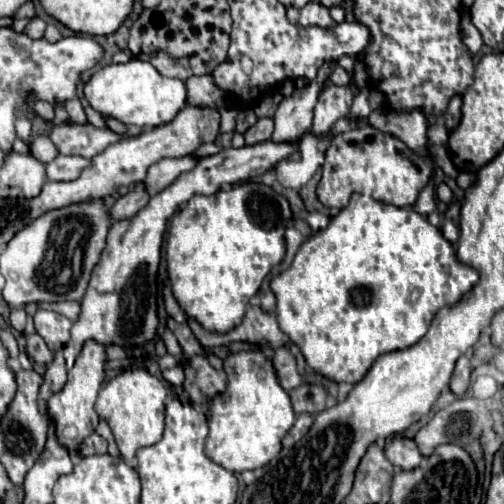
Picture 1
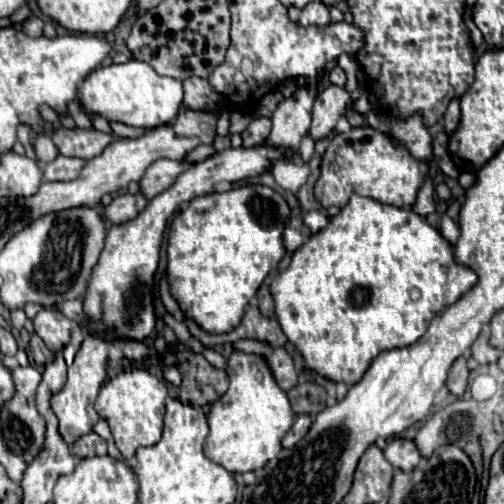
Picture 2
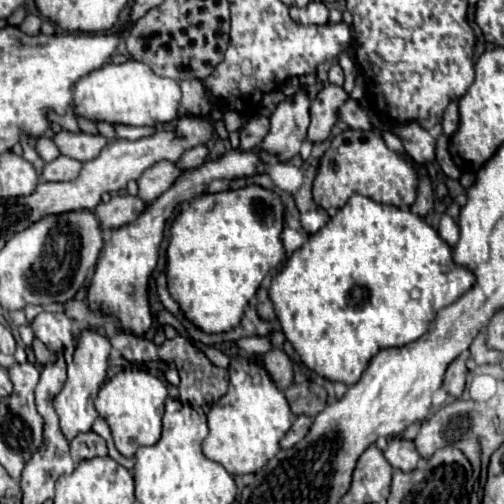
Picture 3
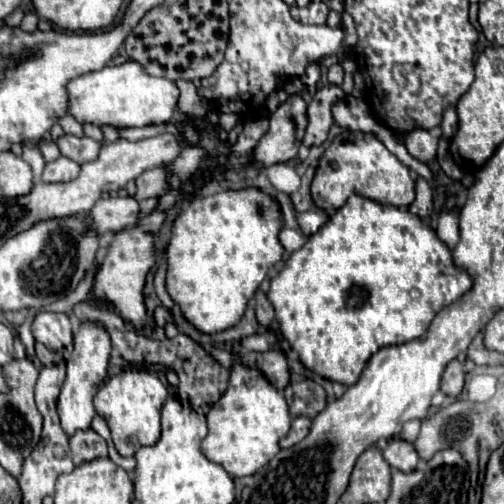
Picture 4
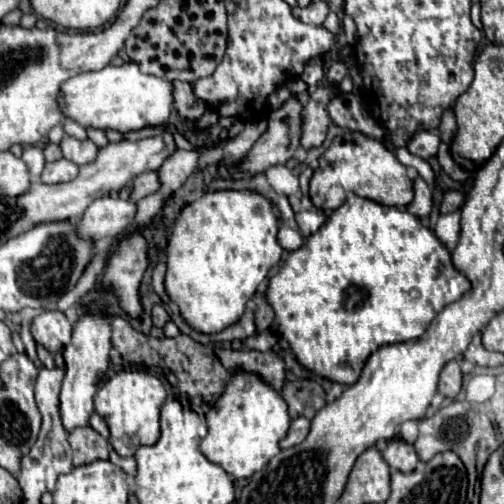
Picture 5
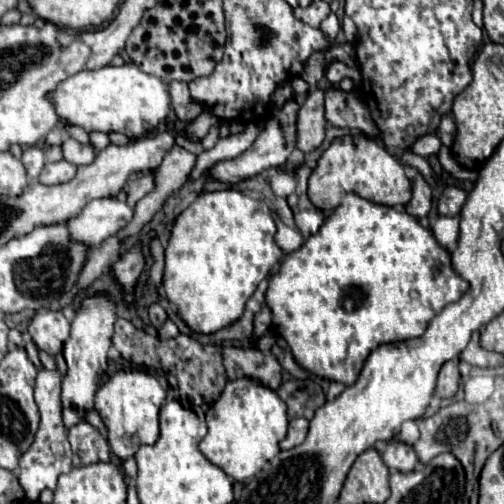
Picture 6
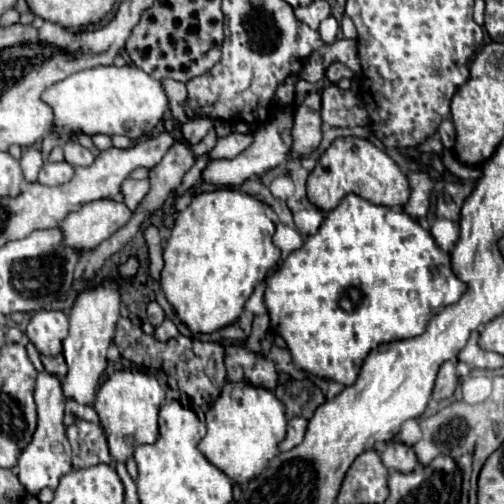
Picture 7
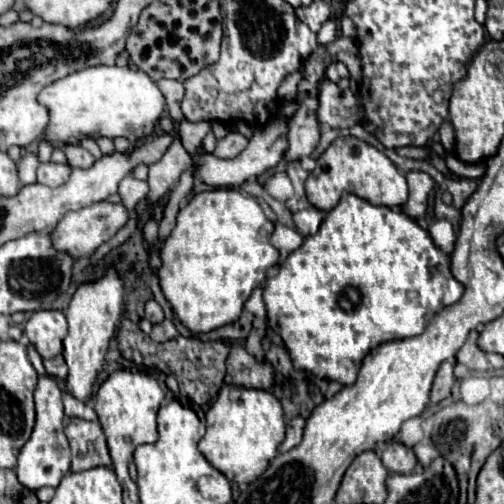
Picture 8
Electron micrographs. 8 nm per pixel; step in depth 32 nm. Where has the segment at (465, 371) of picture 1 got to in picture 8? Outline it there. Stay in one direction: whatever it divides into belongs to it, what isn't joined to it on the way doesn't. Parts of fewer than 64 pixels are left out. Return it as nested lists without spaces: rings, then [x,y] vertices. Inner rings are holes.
[[[452,362],[440,364],[440,368],[438,368],[438,372],[436,372],[436,378],[434,378],[434,384],[432,384],[430,402],[432,402],[432,404],[438,404],[440,400],[448,398],[450,392],[452,392],[454,382],[456,382],[456,378],[454,378],[454,364],[452,364]]]

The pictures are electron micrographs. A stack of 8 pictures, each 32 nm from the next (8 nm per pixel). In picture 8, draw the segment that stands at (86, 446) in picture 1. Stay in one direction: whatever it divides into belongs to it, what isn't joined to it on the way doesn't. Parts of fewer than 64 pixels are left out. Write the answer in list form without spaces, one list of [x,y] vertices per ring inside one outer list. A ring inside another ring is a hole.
[[[72,418],[64,432],[72,448],[72,472],[82,472],[96,466],[112,468],[112,458],[108,454],[100,422]]]

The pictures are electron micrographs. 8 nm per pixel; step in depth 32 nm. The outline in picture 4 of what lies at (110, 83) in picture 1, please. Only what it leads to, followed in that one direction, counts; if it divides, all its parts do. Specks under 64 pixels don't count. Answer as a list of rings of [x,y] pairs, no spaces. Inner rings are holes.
[[[128,60],[120,66],[104,66],[98,72],[88,72],[68,82],[68,114],[74,116],[80,124],[94,126],[114,126],[116,130],[124,128],[142,128],[148,124],[166,124],[178,102],[178,88],[172,80],[150,76],[134,60]]]

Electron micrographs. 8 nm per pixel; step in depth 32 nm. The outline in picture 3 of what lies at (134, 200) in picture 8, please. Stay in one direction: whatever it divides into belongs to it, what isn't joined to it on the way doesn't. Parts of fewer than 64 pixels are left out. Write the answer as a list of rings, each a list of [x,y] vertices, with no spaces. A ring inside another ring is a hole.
[[[160,162],[152,166],[152,176],[140,176],[138,180],[138,196],[146,202],[156,200],[160,194],[164,194],[180,174],[180,168],[176,168],[174,162]]]

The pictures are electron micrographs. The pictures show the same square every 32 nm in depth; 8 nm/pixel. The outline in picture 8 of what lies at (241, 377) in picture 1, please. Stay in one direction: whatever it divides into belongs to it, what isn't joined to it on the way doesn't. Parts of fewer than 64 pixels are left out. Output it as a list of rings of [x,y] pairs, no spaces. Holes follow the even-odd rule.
[[[224,386],[220,388],[216,402],[206,412],[206,434],[198,442],[198,448],[204,454],[204,458],[228,480],[234,480],[236,484],[250,484],[268,468],[270,460],[278,454],[278,446],[284,440],[284,428],[284,412],[274,394],[266,390],[248,390],[242,386]]]

